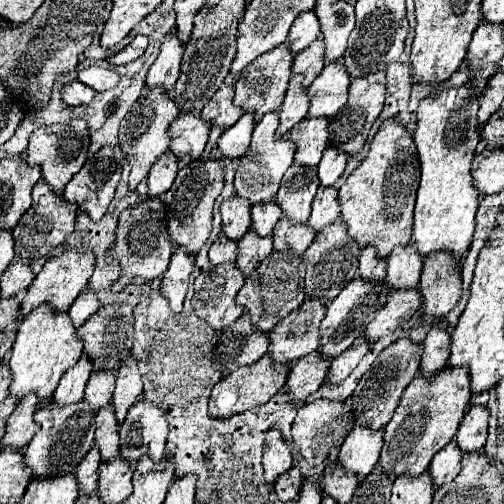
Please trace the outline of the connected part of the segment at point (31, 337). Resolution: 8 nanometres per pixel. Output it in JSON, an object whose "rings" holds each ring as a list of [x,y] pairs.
{"rings":[[[40,306],[28,318],[20,322],[8,366],[12,370],[10,394],[22,400],[28,394],[38,398],[38,408],[52,400],[52,394],[66,370],[70,370],[82,356],[82,344],[76,338],[76,330],[68,314],[54,314],[48,306]]]}

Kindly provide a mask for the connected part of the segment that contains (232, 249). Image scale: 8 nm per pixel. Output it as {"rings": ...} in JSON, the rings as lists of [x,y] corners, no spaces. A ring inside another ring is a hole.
{"rings":[[[218,236],[208,252],[208,258],[210,258],[210,264],[214,266],[224,264],[224,262],[234,262],[236,260],[236,242],[228,240],[226,236]]]}

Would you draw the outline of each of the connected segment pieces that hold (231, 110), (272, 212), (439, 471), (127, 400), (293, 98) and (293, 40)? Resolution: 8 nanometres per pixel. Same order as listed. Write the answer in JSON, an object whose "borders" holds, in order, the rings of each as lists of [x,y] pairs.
{"borders":[[[[222,84],[220,90],[212,96],[212,100],[202,108],[204,122],[210,122],[212,128],[218,126],[220,130],[226,130],[226,126],[232,126],[238,122],[238,118],[244,114],[242,108],[232,104],[234,86]]],[[[274,200],[256,204],[256,206],[252,206],[252,226],[250,228],[252,228],[252,232],[256,232],[262,238],[270,236],[276,222],[280,220],[280,216],[282,216],[282,212]]],[[[454,442],[444,446],[432,458],[432,462],[428,466],[428,474],[432,478],[434,488],[440,488],[440,486],[452,482],[452,478],[456,478],[456,474],[460,472],[460,460],[462,460],[462,454]]],[[[130,356],[118,370],[116,390],[114,390],[114,398],[112,398],[112,406],[114,406],[118,424],[124,422],[132,402],[138,402],[140,394],[142,394],[142,378],[140,378],[140,372],[136,370],[136,360]]],[[[292,76],[290,78],[290,86],[286,92],[286,98],[280,106],[280,126],[276,136],[284,136],[286,132],[290,132],[290,128],[294,124],[298,124],[306,112],[308,112],[308,96],[306,96],[306,88],[302,88],[300,84],[300,76]]],[[[312,10],[302,12],[290,28],[290,34],[286,38],[286,46],[292,50],[292,54],[298,54],[304,48],[308,48],[318,36],[320,36],[320,24],[318,24],[316,14]]]]}

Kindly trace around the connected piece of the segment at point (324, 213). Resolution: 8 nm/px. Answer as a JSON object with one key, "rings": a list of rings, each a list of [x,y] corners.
{"rings":[[[336,186],[318,188],[314,202],[312,202],[312,214],[308,220],[308,228],[312,228],[316,234],[324,230],[324,226],[330,226],[340,218],[340,204],[338,204],[338,190]]]}

